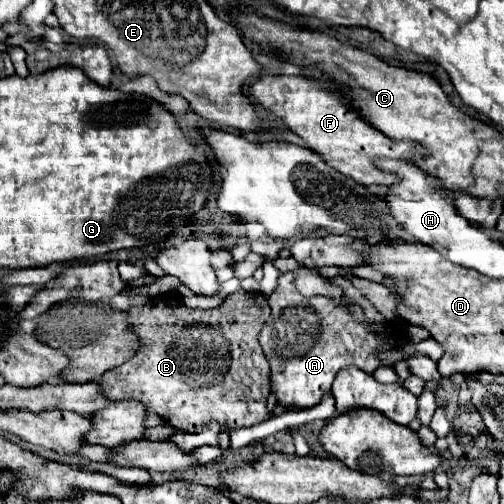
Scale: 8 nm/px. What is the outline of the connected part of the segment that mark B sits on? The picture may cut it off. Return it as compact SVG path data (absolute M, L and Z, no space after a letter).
M237 290L229 294L219 308L193 310L187 308L181 296L161 296L153 304L131 306L127 310L129 326L139 338L137 354L125 364L105 372L97 384L109 400L139 400L147 412L161 416L173 428L185 432L199 432L201 426L215 420L229 428L247 428L269 418L269 362L259 346L259 332L269 316L267 298L261 292Z

